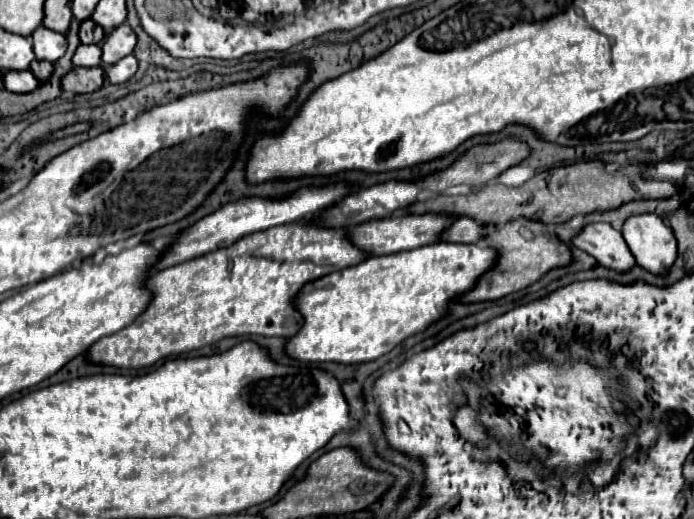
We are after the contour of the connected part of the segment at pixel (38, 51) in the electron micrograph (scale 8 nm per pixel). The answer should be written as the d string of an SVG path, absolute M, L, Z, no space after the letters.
M39 26L37 30L33 30L31 38L33 38L33 52L35 52L37 60L55 62L67 50L65 36L59 34L59 32L53 32L53 30L45 28L45 26Z

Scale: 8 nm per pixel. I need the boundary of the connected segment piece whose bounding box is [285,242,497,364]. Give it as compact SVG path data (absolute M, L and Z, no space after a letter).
M437 242L407 252L367 258L359 266L349 266L349 270L337 270L325 278L317 278L317 282L309 282L309 286L301 290L301 298L297 298L297 310L301 310L305 322L299 332L285 342L285 354L301 362L371 362L391 352L411 334L425 330L431 322L445 316L447 306L453 302L453 298L457 294L463 294L465 290L471 290L477 278L485 270L489 270L495 260L497 254L493 254L493 250L489 248L475 244Z

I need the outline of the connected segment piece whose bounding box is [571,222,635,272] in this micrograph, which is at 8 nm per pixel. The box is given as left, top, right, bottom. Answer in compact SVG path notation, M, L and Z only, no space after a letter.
M587 224L581 234L577 234L573 240L575 248L585 250L587 254L591 254L599 264L607 266L607 268L615 268L619 272L635 266L635 258L627 246L627 242L623 240L621 232L615 230L609 224Z

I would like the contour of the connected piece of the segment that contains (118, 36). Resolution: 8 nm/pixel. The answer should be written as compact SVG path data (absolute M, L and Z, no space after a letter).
M127 24L117 26L101 42L101 50L103 50L101 60L103 60L103 66L111 66L111 64L119 62L121 58L125 58L127 54L131 54L135 44L137 44L137 36L133 34L133 30Z

